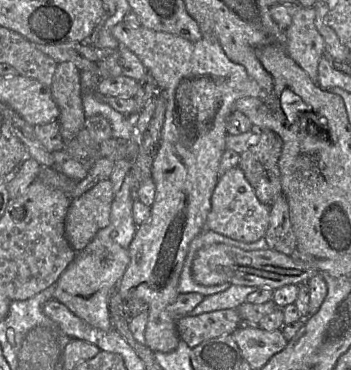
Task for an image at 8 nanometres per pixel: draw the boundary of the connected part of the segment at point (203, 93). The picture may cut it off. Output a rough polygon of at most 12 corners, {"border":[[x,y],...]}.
{"border":[[112,35],[167,100],[151,215],[118,282],[148,304],[146,346],[206,228],[237,99],[265,98],[216,37]]}

